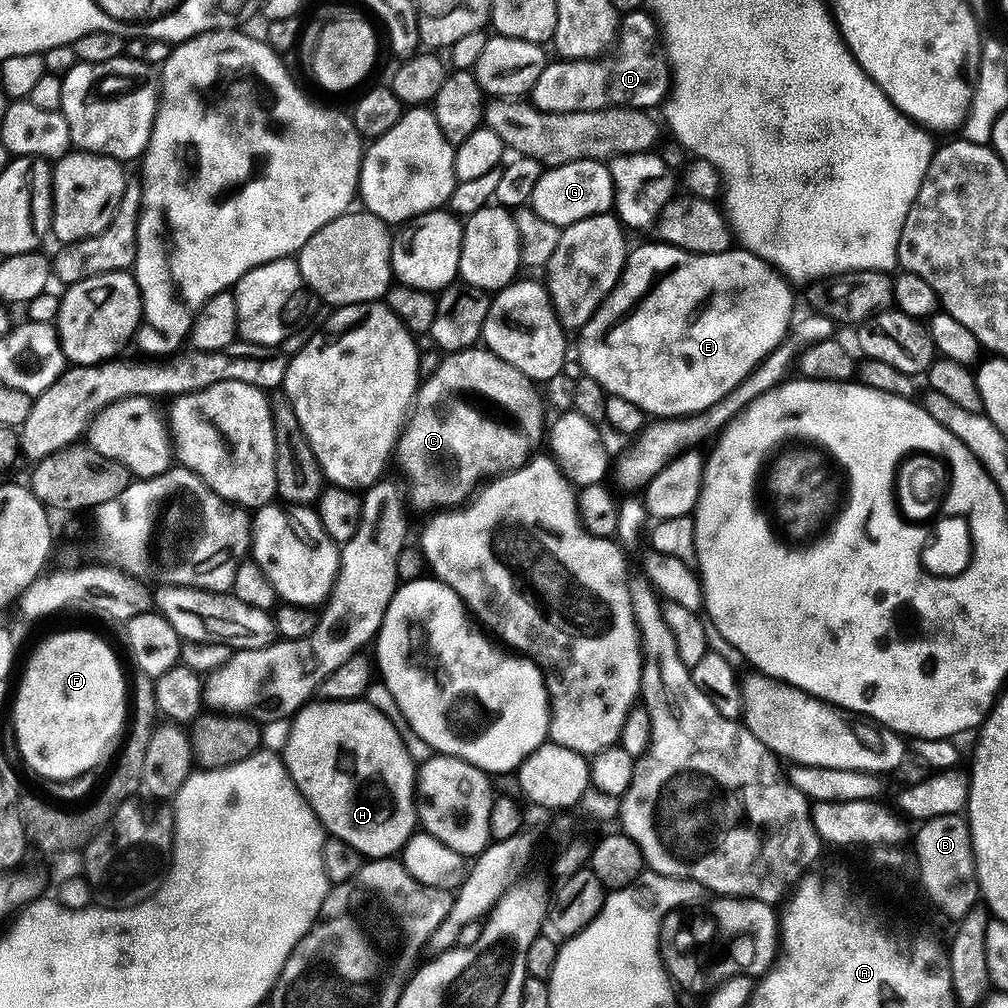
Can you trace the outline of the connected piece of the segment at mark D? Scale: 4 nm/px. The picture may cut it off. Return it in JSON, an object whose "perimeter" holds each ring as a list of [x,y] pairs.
{"perimeter":[[[644,10],[623,13],[618,35],[607,54],[591,60],[553,61],[545,63],[530,93],[530,102],[543,112],[585,112],[613,106],[652,110],[667,97],[670,87],[670,69],[662,55],[658,25]]]}

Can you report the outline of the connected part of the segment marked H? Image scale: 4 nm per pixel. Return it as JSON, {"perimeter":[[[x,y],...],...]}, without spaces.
{"perimeter":[[[320,698],[305,704],[291,717],[287,725],[288,737],[284,740],[282,759],[294,786],[298,786],[298,790],[320,819],[325,833],[333,840],[341,840],[354,846],[354,850],[358,850],[361,857],[382,860],[395,857],[413,832],[417,831],[418,764],[417,761],[412,761],[412,756],[408,753],[399,730],[392,725],[391,718],[366,701],[364,698],[359,700]]]}

